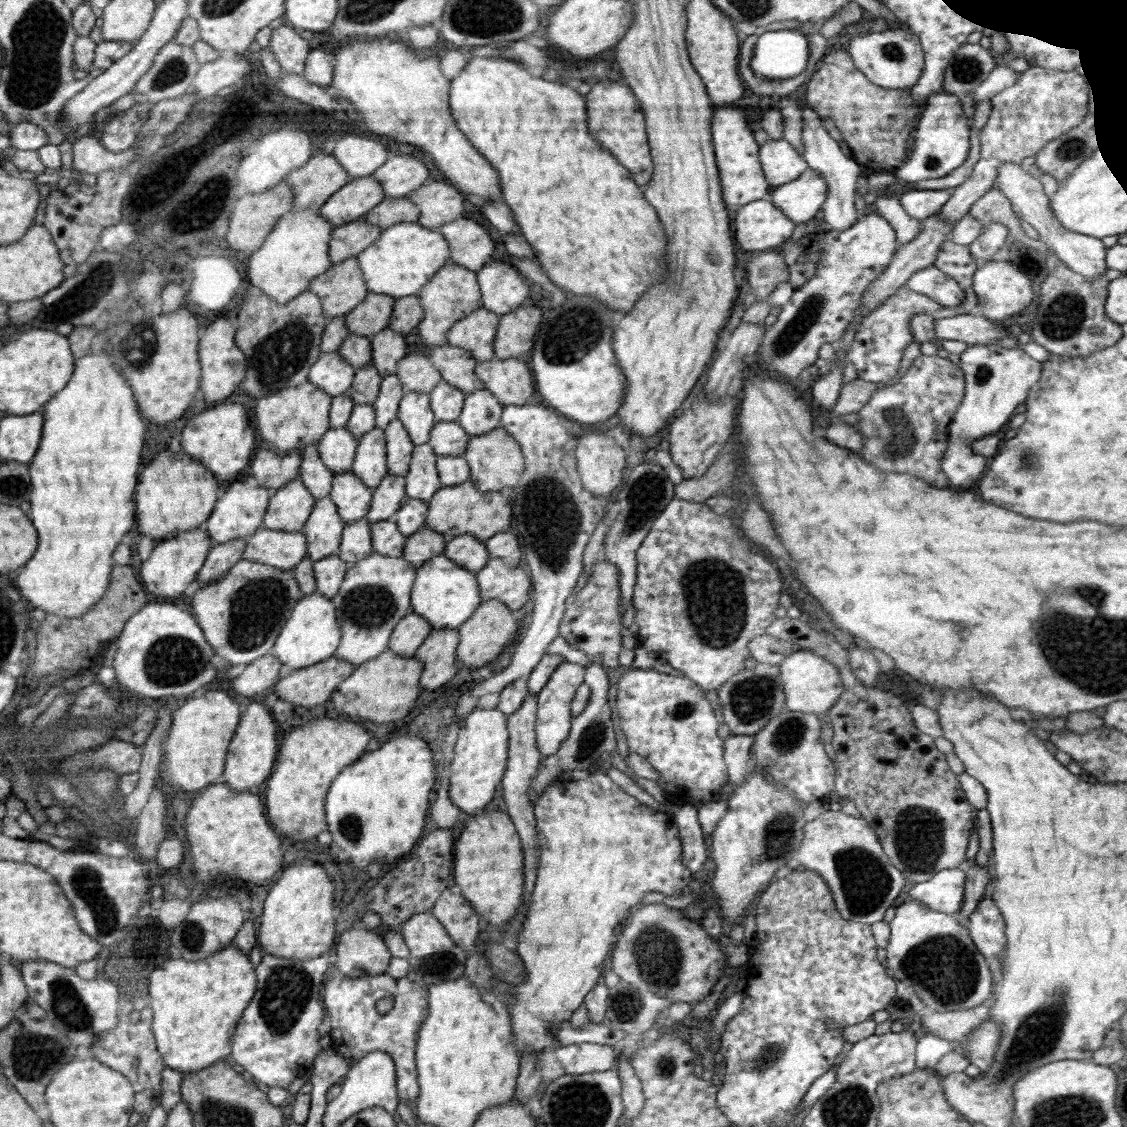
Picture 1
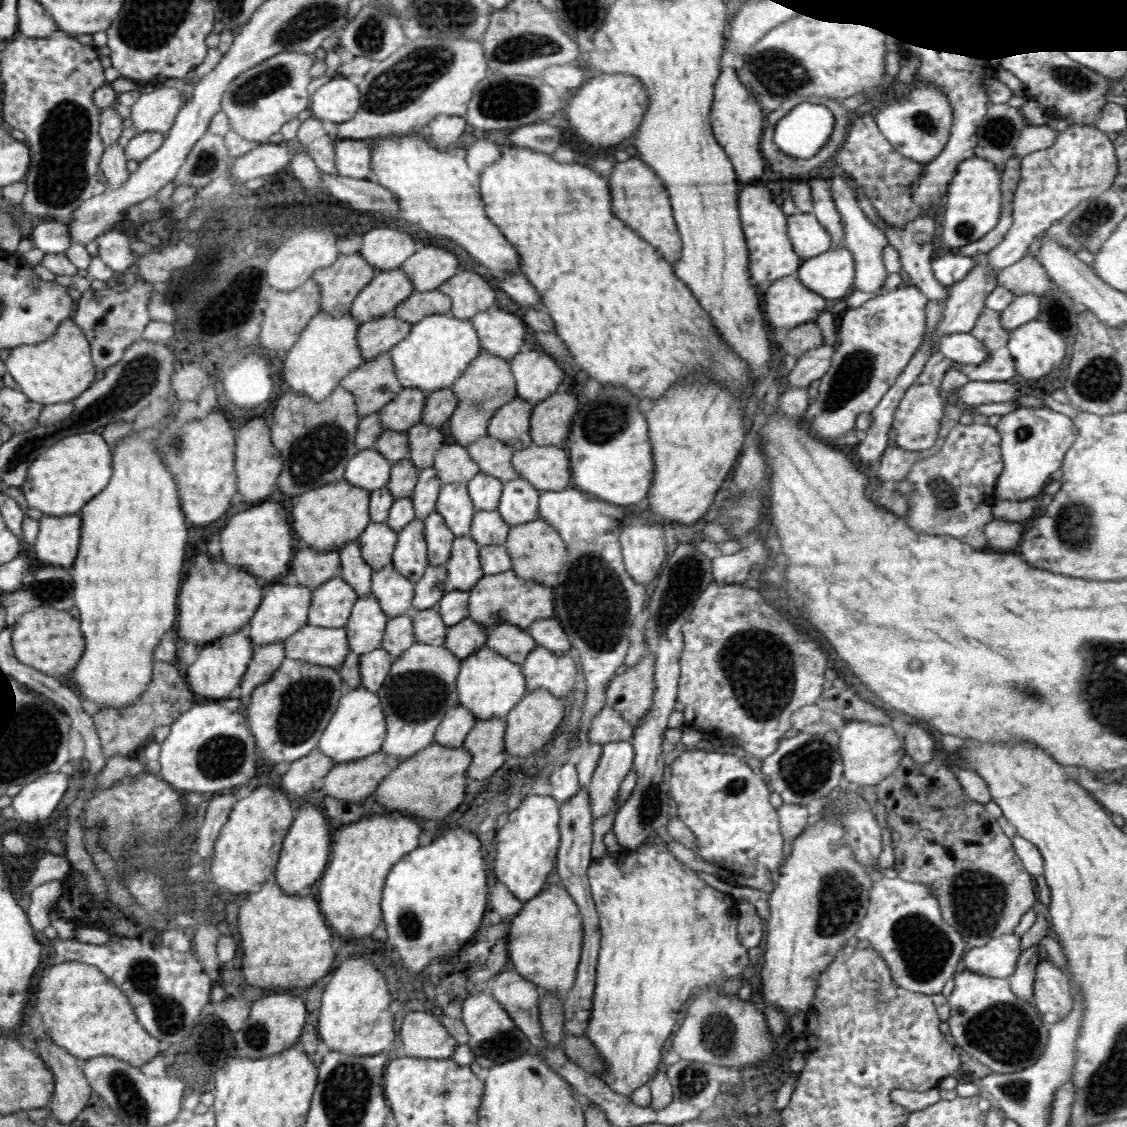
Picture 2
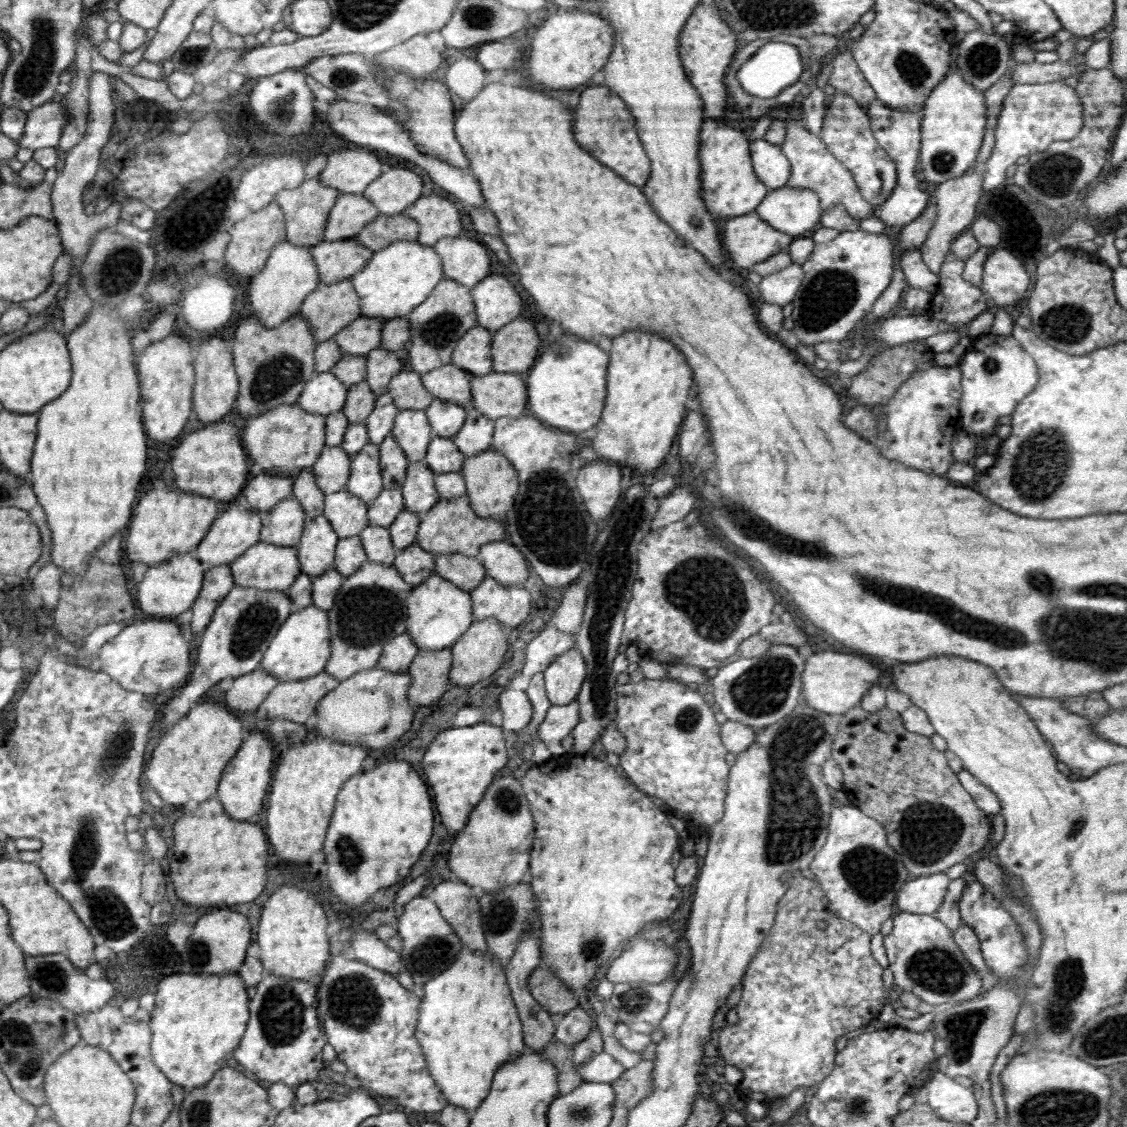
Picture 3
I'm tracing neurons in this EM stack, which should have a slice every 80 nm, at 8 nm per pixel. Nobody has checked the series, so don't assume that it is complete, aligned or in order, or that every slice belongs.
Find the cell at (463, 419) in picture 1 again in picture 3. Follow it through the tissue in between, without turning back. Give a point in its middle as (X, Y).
(475, 437)

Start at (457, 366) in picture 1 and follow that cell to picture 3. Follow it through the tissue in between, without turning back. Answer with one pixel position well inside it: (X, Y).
(451, 383)

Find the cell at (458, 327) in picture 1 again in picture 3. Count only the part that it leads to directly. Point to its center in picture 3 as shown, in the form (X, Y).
(474, 353)

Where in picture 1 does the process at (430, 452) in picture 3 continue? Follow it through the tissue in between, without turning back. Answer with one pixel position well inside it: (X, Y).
(447, 437)

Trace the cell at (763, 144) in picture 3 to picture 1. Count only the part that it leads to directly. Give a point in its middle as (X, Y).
(781, 164)

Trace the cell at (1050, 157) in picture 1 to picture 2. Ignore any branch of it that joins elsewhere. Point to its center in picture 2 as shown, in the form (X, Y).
(1094, 221)

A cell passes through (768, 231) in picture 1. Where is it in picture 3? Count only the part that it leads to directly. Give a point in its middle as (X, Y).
(749, 240)

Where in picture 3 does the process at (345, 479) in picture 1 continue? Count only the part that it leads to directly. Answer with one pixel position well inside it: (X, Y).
(350, 515)

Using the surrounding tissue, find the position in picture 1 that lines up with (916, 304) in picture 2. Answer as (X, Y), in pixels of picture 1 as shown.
(883, 237)

